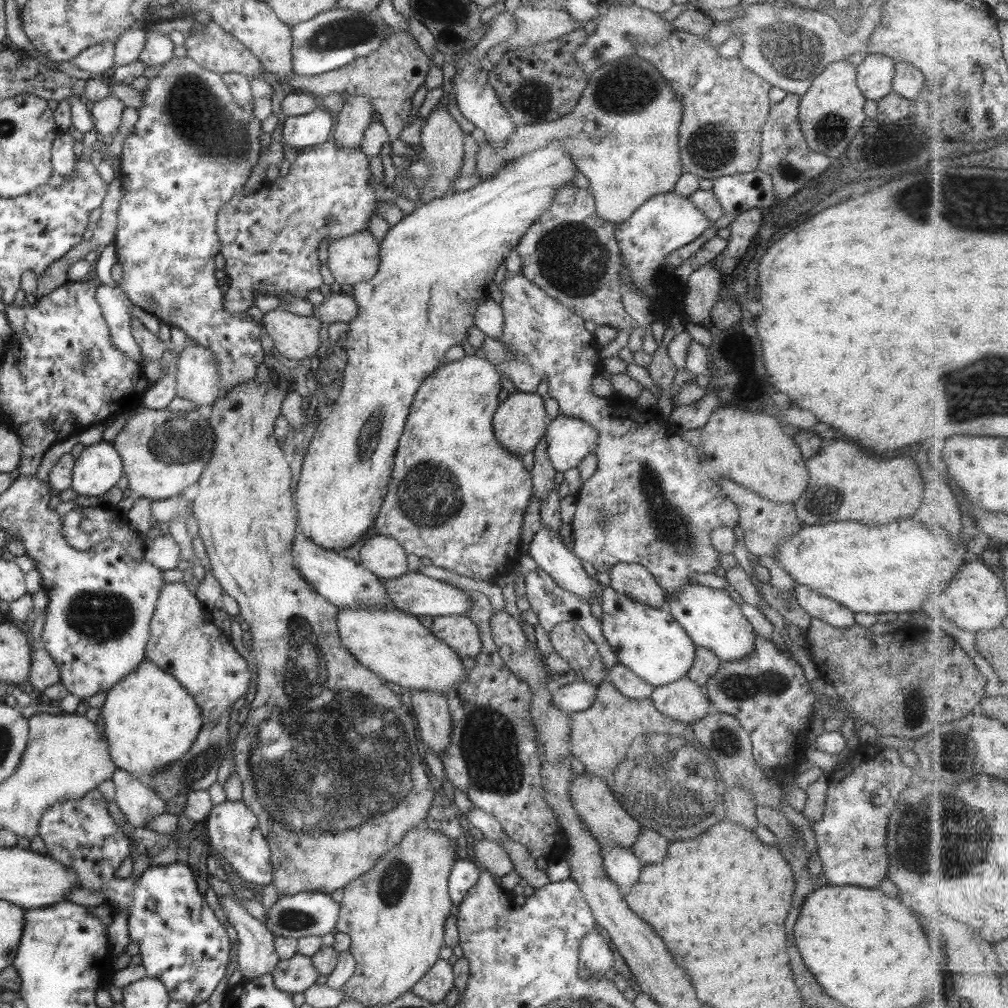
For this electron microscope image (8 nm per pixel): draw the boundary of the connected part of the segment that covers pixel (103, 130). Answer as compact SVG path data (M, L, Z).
M112 94L90 104L95 130L102 138L107 139L116 134L125 107L124 103Z

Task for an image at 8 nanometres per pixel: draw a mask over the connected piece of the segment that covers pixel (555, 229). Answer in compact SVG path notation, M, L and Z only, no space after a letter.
M573 183L562 185L554 193L554 201L550 203L548 211L542 214L538 221L530 226L528 232L514 248L515 256L521 260L521 273L523 276L538 285L551 298L576 310L582 319L590 320L597 326L609 326L619 330L634 329L636 322L624 311L619 286L619 271L621 268L621 250L615 238L616 225L598 216L592 191L578 188Z

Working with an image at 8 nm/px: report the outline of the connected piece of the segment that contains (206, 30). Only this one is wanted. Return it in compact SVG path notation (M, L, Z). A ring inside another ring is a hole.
M214 21L208 24L199 24L199 29L186 38L184 45L188 58L197 62L202 68L212 70L216 74L228 74L228 72L238 72L250 78L263 78L263 64L257 59L244 44L236 39L232 34L226 33L218 23Z

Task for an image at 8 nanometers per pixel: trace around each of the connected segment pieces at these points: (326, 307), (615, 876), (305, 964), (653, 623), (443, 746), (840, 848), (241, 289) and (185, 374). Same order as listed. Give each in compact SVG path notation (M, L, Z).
M334 292L330 298L325 298L321 306L314 307L314 317L318 317L328 325L333 322L352 322L358 314L358 304L353 296Z
M617 847L603 856L606 874L625 892L638 880L643 864L632 849Z
M300 953L294 954L290 960L279 960L271 973L278 990L290 995L304 993L319 976L311 957Z
M602 586L601 627L606 642L616 653L619 664L628 667L636 676L652 686L664 686L686 676L694 662L696 645L667 607L656 609L634 602L610 586Z
M412 690L411 701L415 723L427 750L440 756L449 748L453 730L446 694L430 690Z
M884 747L883 750L876 750L876 762L866 754L856 754L852 757L852 764L838 770L834 781L829 782L825 808L822 818L816 822L810 820L810 826L814 831L816 843L818 844L817 854L821 858L823 874L828 884L832 886L860 886L862 888L877 888L884 880L889 869L889 858L887 856L887 824L889 816L895 807L901 791L913 783L915 779L912 766L904 765L896 749Z
M333 140L307 148L300 152L286 176L267 181L252 194L238 194L218 211L215 230L221 243L221 252L226 261L225 272L230 279L230 290L225 294L224 309L230 314L248 311L255 304L255 297L281 298L285 293L307 299L312 290L323 284L319 275L317 253L320 244L338 241L360 231L369 231L370 216L376 214L378 200L394 206L398 198L396 186L386 186L384 178L370 183L370 157L360 148L344 151Z
M188 344L179 354L176 372L176 394L190 400L197 408L213 406L222 388L212 352Z

